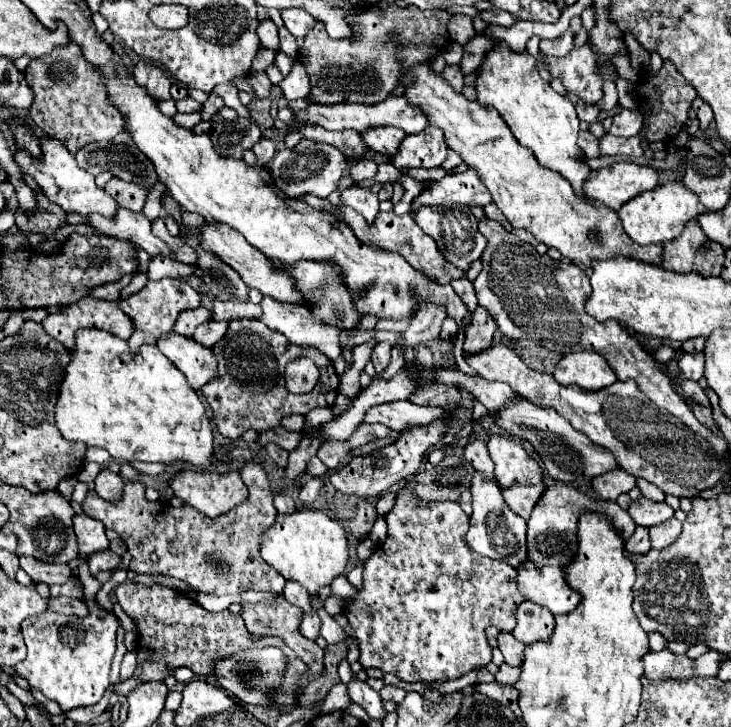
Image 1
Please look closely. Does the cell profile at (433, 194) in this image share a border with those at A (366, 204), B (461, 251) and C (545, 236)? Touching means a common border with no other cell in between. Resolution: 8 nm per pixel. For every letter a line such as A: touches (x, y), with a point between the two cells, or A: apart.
A: apart
B: touches (429, 204)
C: touches (482, 181)

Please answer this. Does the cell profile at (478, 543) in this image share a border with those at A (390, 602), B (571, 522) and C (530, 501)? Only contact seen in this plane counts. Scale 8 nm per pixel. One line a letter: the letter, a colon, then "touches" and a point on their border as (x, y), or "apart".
A: touches (483, 554)
B: touches (525, 540)
C: touches (509, 508)

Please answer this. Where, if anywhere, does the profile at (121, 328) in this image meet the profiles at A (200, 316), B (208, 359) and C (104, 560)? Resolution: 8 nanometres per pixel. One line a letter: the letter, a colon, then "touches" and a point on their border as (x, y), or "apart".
A: apart
B: apart
C: apart

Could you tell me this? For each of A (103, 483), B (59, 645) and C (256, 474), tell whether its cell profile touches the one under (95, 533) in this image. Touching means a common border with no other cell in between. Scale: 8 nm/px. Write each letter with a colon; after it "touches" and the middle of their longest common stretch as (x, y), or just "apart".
A: apart
B: apart
C: touches (97, 519)

